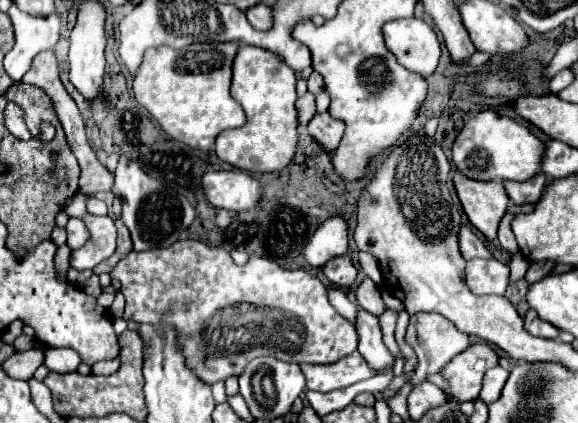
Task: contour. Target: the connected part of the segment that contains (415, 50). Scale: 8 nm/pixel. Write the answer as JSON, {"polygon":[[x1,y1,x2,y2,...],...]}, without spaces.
{"polygon":[[416,17,390,21,384,25,384,39,396,61,408,71,420,73,422,77,436,71,440,43,426,21]]}

